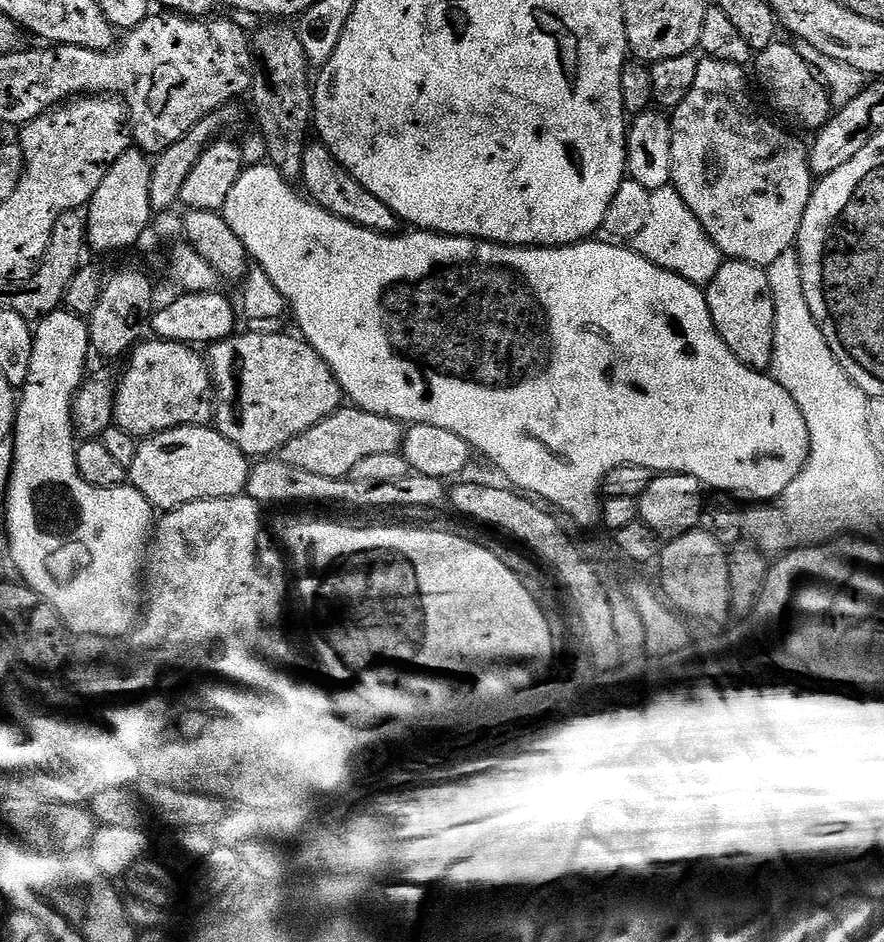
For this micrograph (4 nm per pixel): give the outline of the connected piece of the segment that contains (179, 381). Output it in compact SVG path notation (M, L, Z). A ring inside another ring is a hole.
M151 339L137 344L127 357L128 369L119 377L116 390L115 427L135 438L147 438L171 428L185 428L187 424L211 425L214 385L207 359L187 344Z

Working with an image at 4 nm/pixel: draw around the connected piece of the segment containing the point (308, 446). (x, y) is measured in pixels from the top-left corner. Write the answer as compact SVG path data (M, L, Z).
M344 406L314 427L307 428L302 434L283 441L278 456L279 459L290 462L290 466L310 470L310 474L322 474L326 478L343 480L350 476L353 467L362 458L374 454L399 453L404 443L404 434L405 429L399 420L365 412L355 406Z

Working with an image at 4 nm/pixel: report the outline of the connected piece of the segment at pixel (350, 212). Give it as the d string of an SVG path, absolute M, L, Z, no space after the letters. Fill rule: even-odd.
M312 142L307 145L305 157L302 158L302 170L300 174L303 191L310 197L312 203L325 208L330 214L338 218L348 220L355 224L357 228L364 228L367 232L379 232L381 234L392 234L397 231L396 227L401 227L402 221L399 216L382 202L382 198L377 198L375 194L370 194L362 182L358 182L348 173L341 164L330 154L330 150L325 144Z

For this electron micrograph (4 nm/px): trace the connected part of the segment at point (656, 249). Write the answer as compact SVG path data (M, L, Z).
M673 185L651 192L650 217L630 246L659 268L668 269L692 284L706 286L723 267L724 256L706 234L697 216L686 206Z

